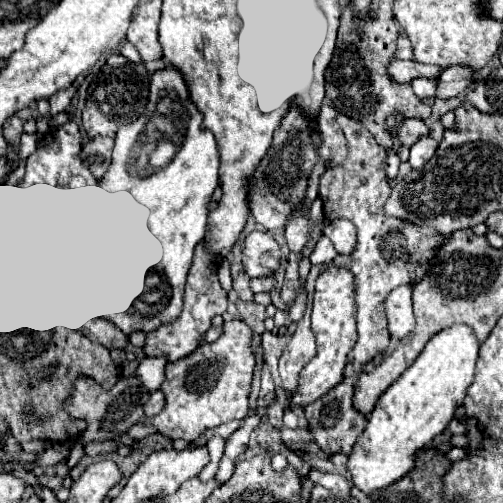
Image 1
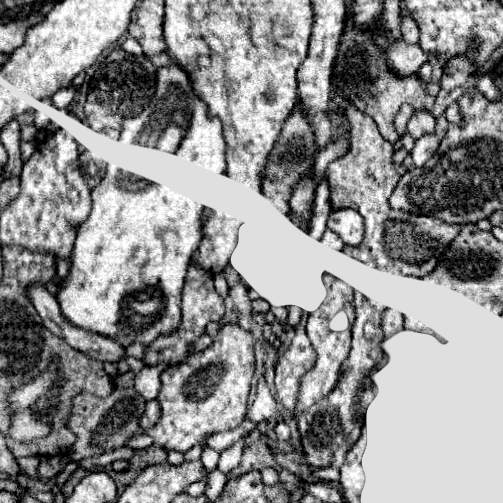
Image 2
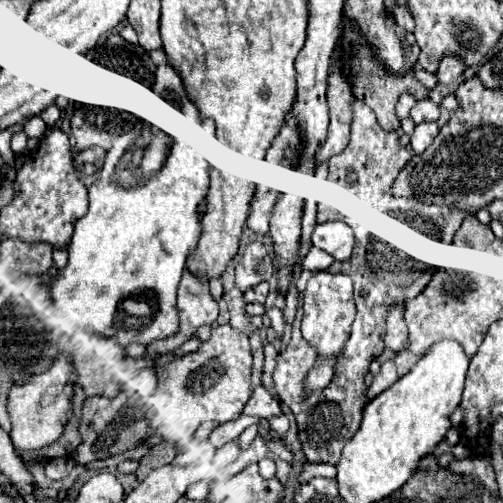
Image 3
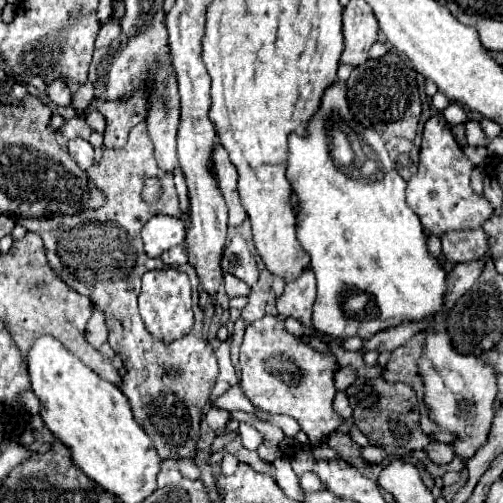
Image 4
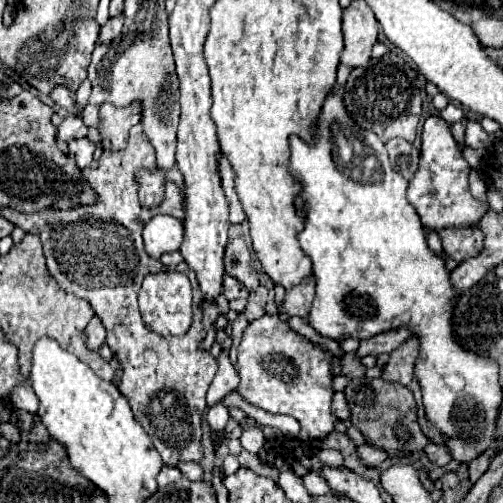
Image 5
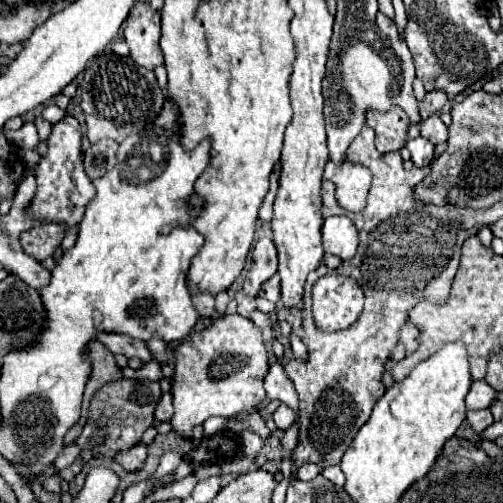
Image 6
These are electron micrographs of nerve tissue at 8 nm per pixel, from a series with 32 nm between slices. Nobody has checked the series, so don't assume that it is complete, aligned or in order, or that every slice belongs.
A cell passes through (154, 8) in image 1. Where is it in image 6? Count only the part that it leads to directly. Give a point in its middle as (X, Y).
(142, 31)

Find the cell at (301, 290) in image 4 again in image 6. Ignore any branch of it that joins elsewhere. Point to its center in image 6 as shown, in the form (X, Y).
(205, 304)

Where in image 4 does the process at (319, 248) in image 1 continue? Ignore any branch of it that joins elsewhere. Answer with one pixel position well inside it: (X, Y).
(173, 258)

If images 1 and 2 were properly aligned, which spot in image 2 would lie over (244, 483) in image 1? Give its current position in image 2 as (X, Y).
(237, 496)

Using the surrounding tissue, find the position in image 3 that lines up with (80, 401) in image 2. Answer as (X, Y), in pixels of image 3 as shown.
(85, 404)

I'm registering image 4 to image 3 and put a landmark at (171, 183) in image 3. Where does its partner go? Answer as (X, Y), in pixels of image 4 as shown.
(323, 176)

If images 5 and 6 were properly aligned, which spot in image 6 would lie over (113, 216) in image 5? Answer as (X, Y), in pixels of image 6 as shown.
(389, 216)

